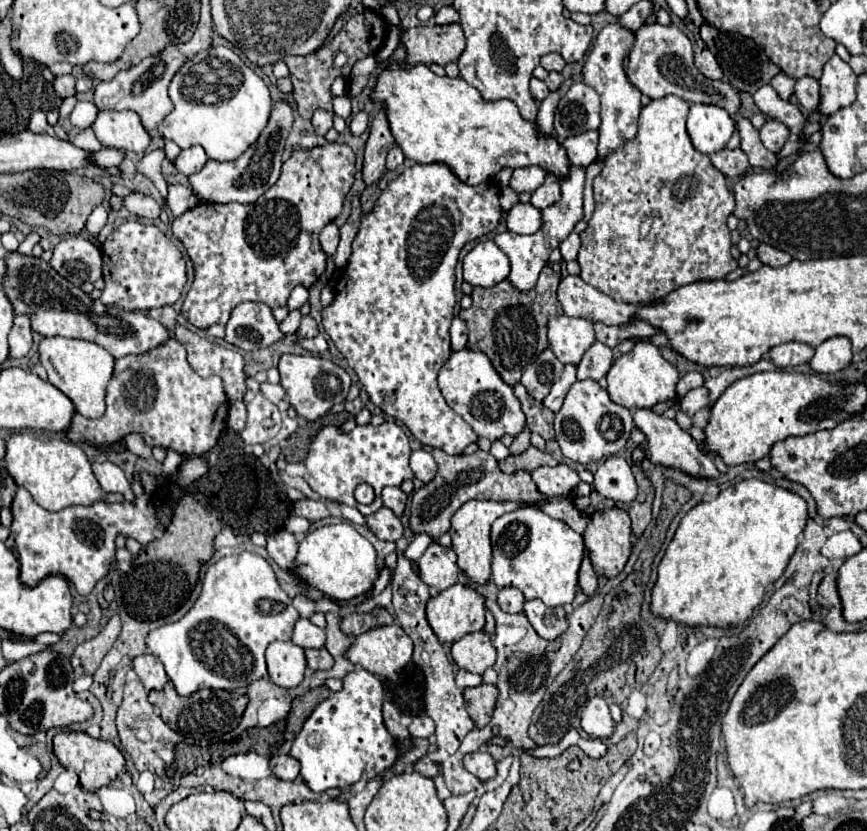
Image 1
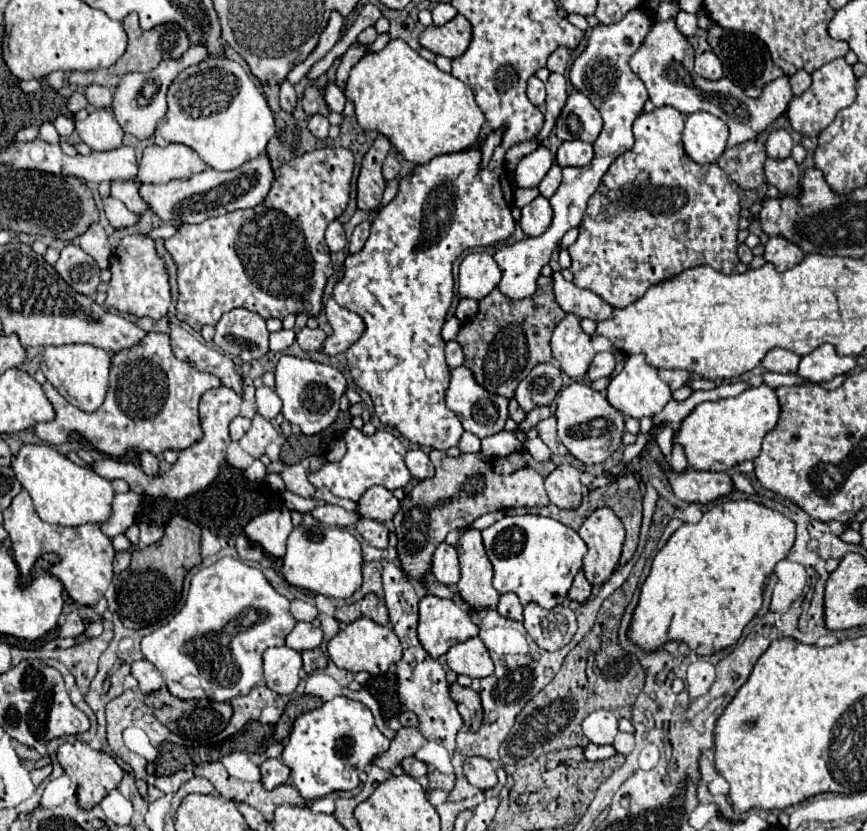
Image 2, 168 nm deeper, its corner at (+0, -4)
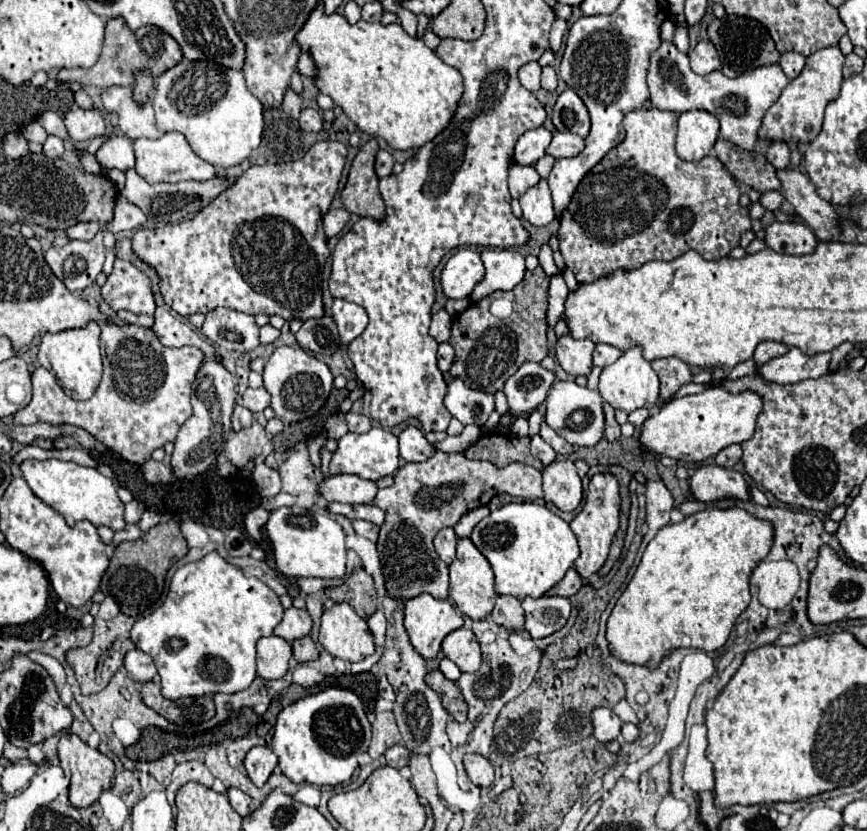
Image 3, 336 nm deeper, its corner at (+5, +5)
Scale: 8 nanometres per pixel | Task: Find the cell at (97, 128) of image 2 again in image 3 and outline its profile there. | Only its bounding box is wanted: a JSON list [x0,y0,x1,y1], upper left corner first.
[65,109,107,141]

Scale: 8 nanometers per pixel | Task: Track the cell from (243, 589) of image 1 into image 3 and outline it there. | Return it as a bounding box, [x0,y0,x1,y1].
[131,551,283,701]

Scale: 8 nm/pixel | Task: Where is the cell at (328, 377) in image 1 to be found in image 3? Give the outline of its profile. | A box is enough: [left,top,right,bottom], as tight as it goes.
[263,345,333,423]

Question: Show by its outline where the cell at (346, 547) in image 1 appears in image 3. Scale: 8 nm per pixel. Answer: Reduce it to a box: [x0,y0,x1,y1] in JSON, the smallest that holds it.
[265,505,347,579]

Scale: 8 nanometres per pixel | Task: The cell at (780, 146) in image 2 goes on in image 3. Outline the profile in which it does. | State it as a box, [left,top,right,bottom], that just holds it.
[767,141,789,169]

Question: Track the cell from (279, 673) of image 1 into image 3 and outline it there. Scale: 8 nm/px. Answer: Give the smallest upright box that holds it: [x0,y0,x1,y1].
[257,635,293,679]

